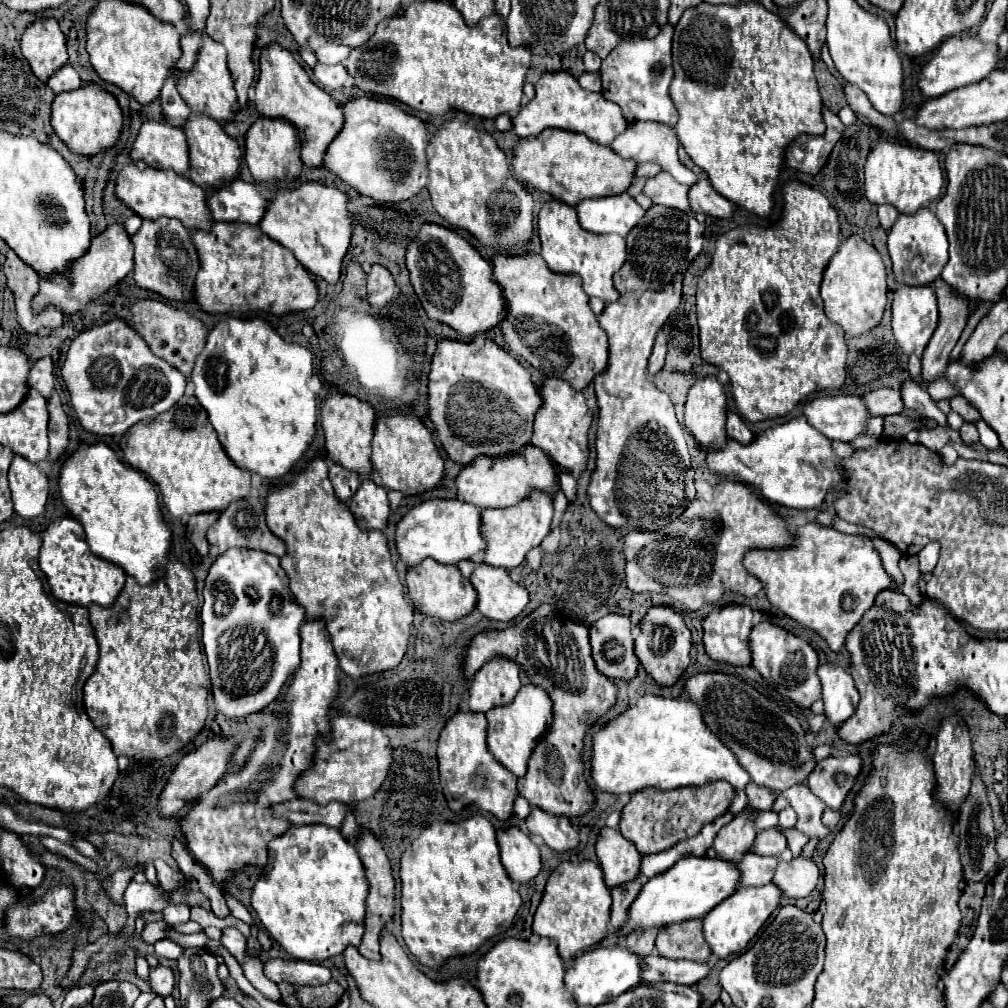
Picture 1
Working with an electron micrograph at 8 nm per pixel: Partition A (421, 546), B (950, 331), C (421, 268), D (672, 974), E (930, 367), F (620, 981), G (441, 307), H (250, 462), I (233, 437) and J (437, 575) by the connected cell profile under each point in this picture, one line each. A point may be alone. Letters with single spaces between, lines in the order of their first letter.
A
B E
C G
D
F
H I
J

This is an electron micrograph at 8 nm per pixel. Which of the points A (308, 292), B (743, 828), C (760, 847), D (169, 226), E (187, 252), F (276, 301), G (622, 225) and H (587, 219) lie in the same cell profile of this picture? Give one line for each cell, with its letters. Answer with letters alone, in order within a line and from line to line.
A F
B
C
D E
G H

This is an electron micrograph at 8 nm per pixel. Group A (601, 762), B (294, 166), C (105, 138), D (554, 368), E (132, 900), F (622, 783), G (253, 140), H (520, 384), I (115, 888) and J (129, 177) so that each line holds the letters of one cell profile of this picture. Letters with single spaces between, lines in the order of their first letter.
A F
B G
C
D
E
H
I
J

